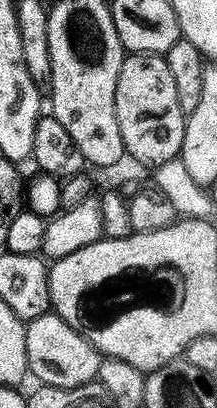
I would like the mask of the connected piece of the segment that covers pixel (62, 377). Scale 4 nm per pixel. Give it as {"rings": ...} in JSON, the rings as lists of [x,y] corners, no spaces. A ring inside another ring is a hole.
{"rings":[[[52,310],[26,324],[26,349],[29,375],[35,376],[39,385],[57,388],[75,388],[91,383],[97,377],[103,359],[79,332],[72,330],[72,326]]]}

